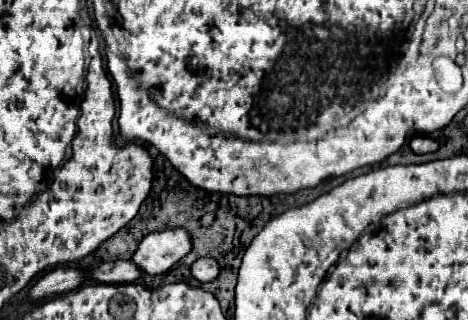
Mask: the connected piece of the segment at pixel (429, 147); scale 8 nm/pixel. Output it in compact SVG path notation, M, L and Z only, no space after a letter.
M415 136L409 146L415 154L427 154L427 152L435 152L439 148L439 144L427 136Z

